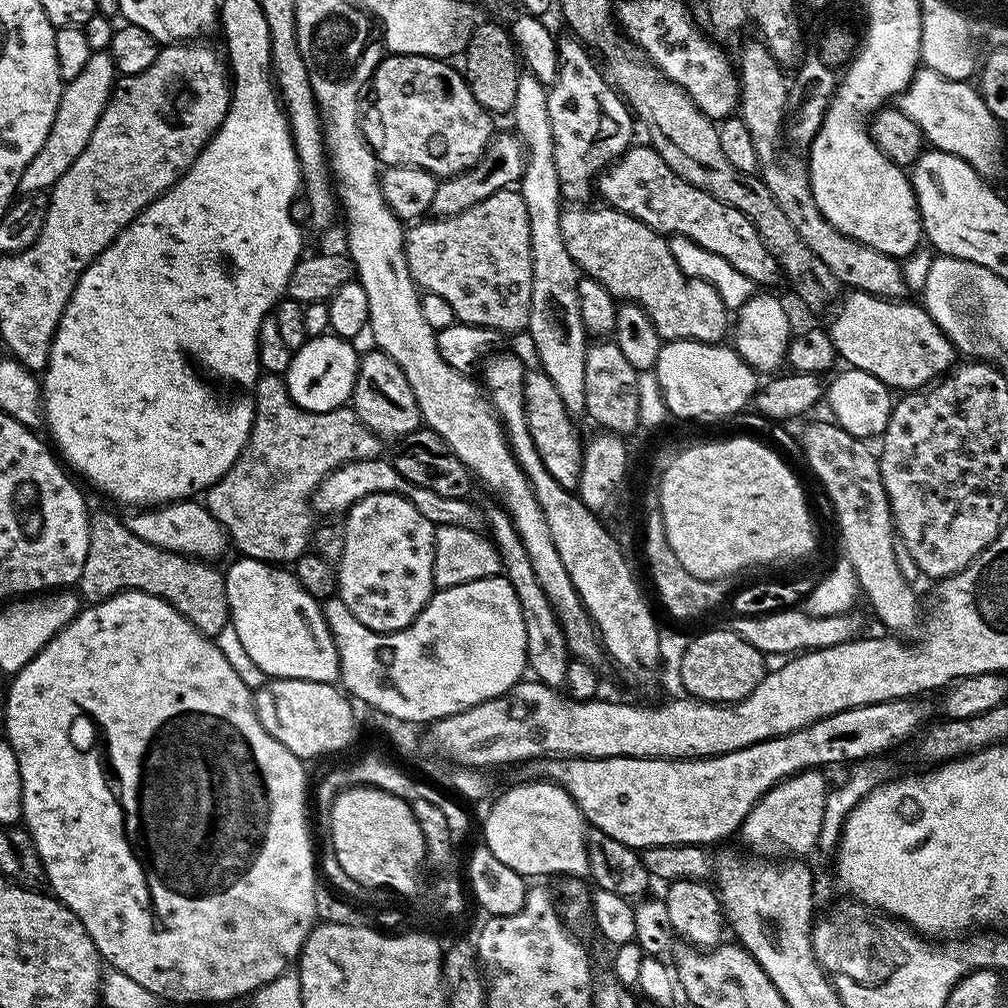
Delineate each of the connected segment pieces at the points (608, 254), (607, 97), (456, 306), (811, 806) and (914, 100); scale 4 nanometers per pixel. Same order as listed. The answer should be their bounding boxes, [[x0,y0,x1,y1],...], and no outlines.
[[560,206,730,343],[547,35,636,204],[404,188,532,333],[740,769,828,857],[896,66,1006,180]]

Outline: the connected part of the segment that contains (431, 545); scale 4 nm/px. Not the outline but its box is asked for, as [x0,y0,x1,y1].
[338,492,437,632]

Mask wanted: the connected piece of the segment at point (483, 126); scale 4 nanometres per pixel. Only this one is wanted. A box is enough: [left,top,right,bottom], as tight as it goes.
[362,55,493,178]

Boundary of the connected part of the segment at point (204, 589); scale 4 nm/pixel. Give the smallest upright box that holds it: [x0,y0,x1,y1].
[78,512,229,637]

